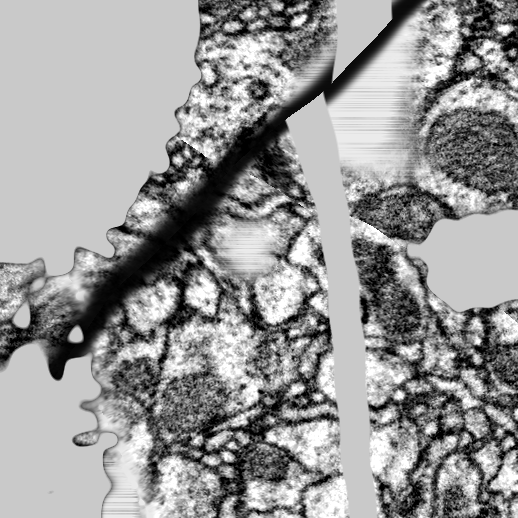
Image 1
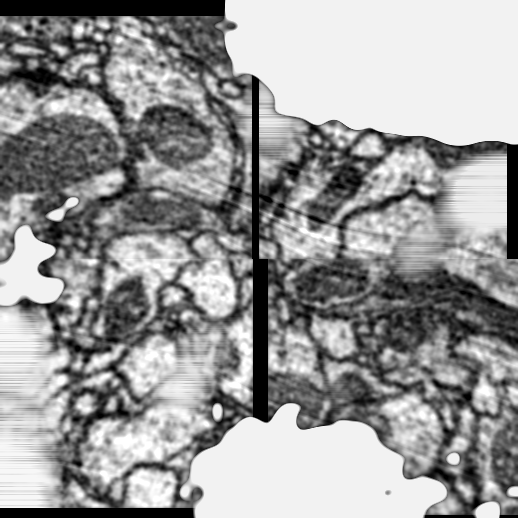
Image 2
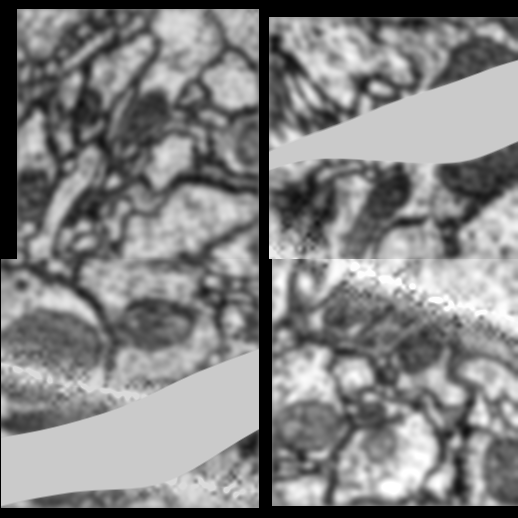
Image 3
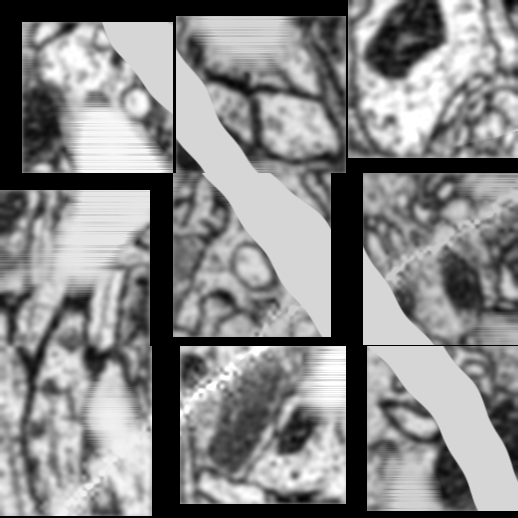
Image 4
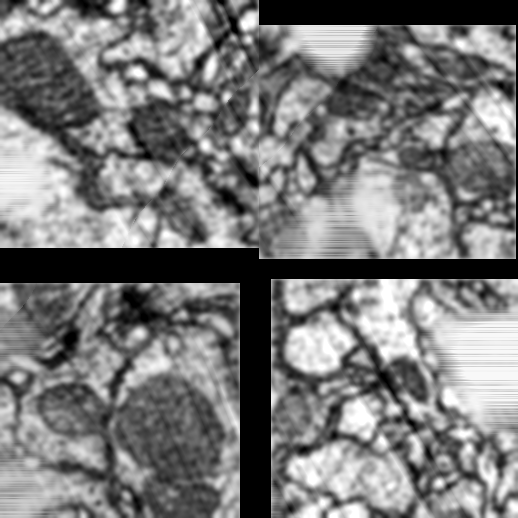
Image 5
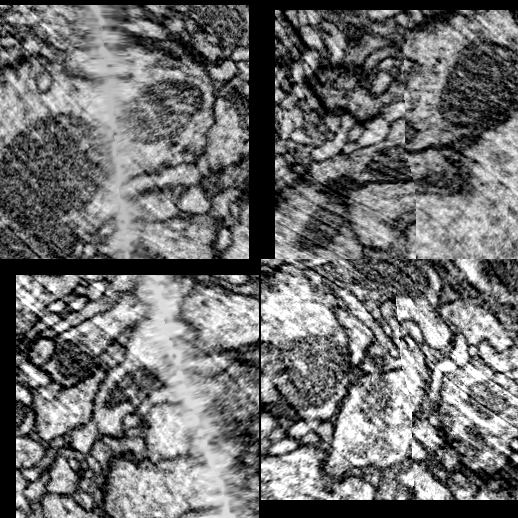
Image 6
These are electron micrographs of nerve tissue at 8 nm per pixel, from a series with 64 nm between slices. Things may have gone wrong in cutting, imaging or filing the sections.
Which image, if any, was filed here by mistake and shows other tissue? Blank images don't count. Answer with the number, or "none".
4

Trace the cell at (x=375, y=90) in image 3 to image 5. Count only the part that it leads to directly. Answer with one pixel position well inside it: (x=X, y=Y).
(x=137, y=72)

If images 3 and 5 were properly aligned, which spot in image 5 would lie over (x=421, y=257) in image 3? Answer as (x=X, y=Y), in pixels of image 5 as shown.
(x=123, y=196)

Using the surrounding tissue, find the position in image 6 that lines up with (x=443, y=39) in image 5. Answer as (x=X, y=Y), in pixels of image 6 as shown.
(x=338, y=252)

